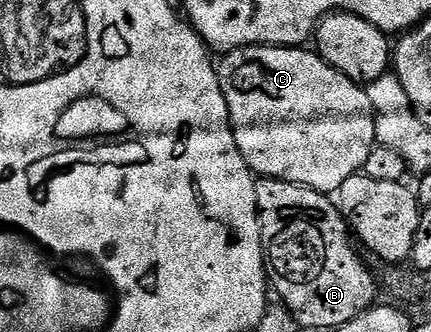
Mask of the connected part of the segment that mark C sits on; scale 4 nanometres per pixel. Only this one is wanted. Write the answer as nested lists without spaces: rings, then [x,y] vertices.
[[[303,46],[238,48],[218,61],[217,71],[225,102],[229,106],[237,150],[241,150],[256,177],[284,180],[324,194],[335,194],[345,178],[353,178],[363,172],[369,154],[377,147],[375,111],[364,85],[355,84],[341,74],[341,70],[329,66],[329,62],[321,59],[318,52],[307,50]]]

